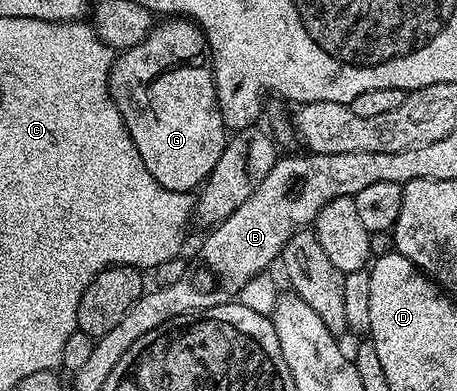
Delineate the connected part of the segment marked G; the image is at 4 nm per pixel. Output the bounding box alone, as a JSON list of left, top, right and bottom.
[109,17,227,192]

